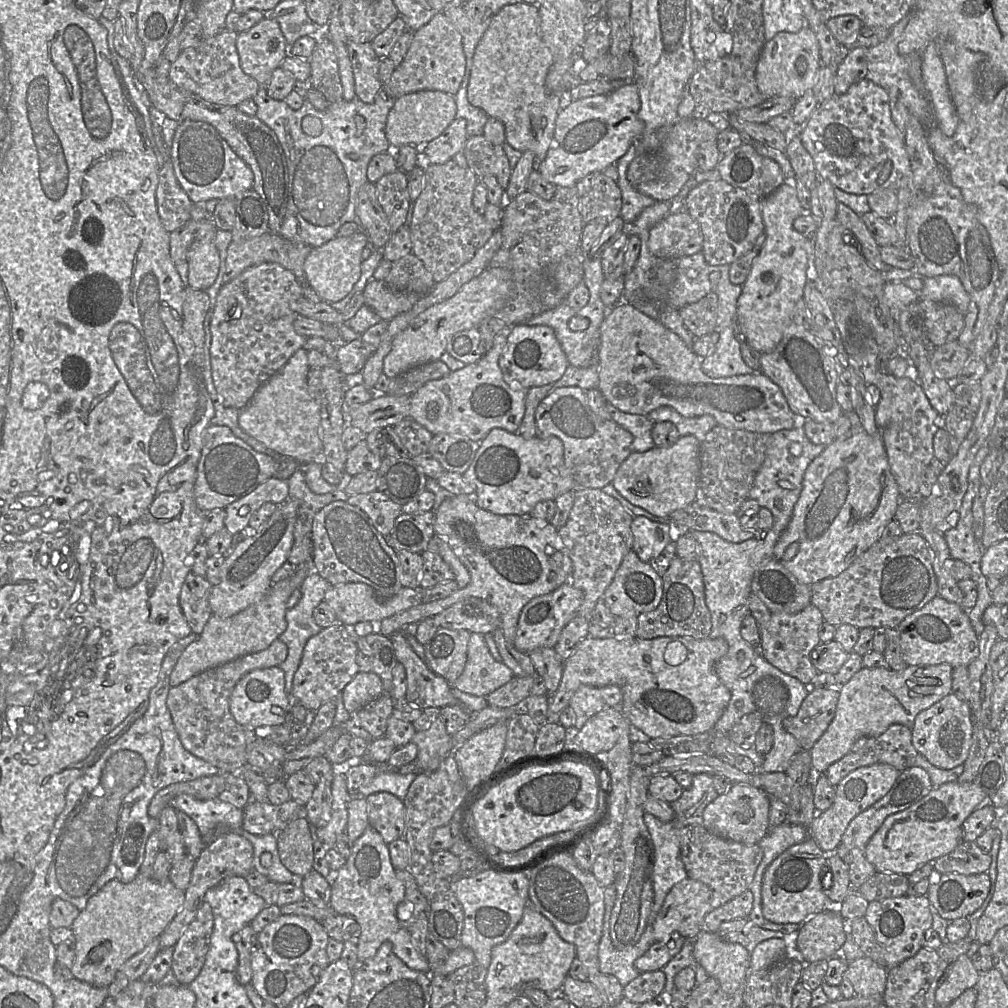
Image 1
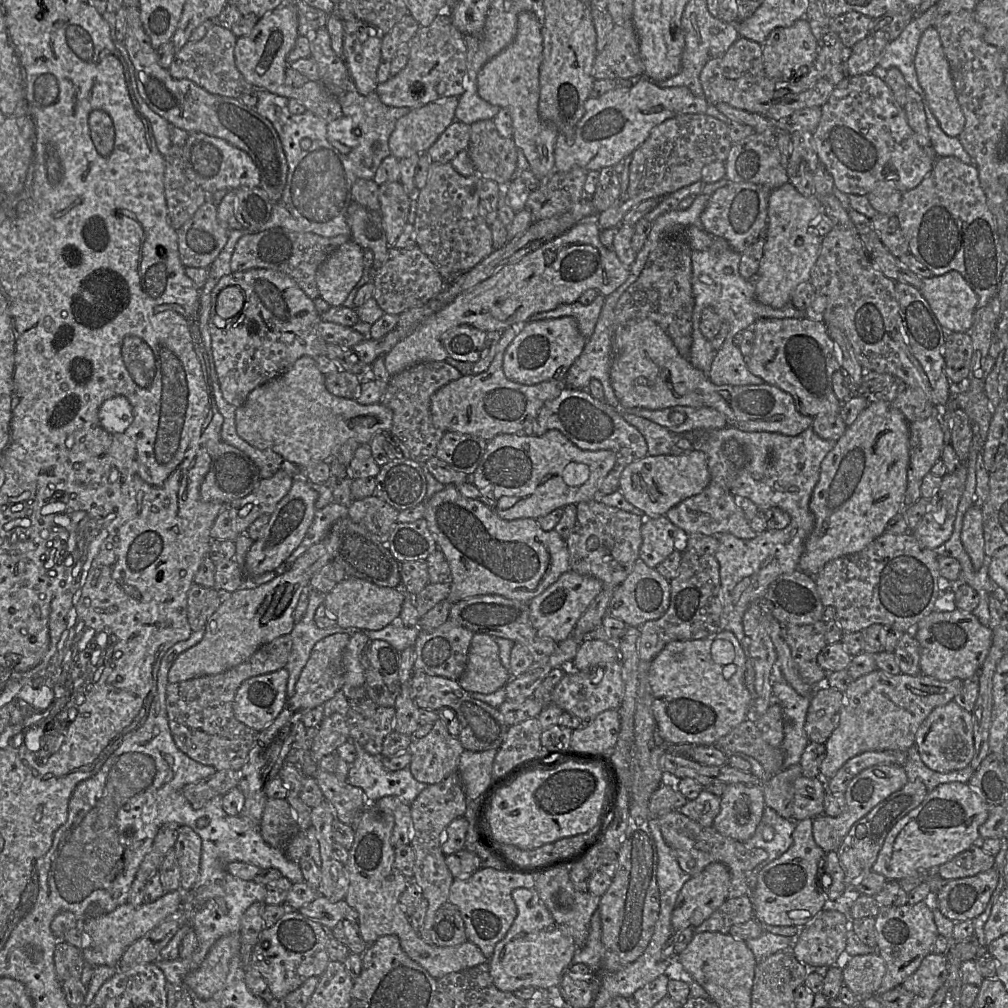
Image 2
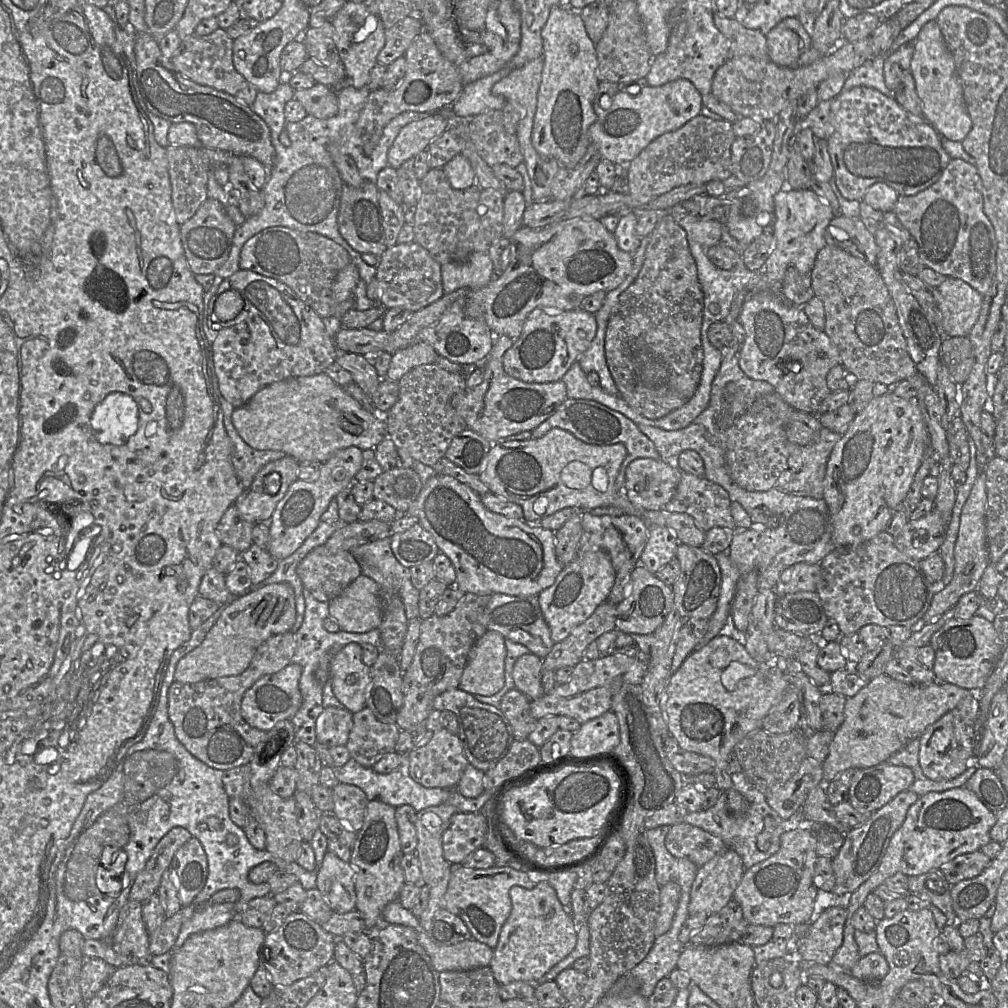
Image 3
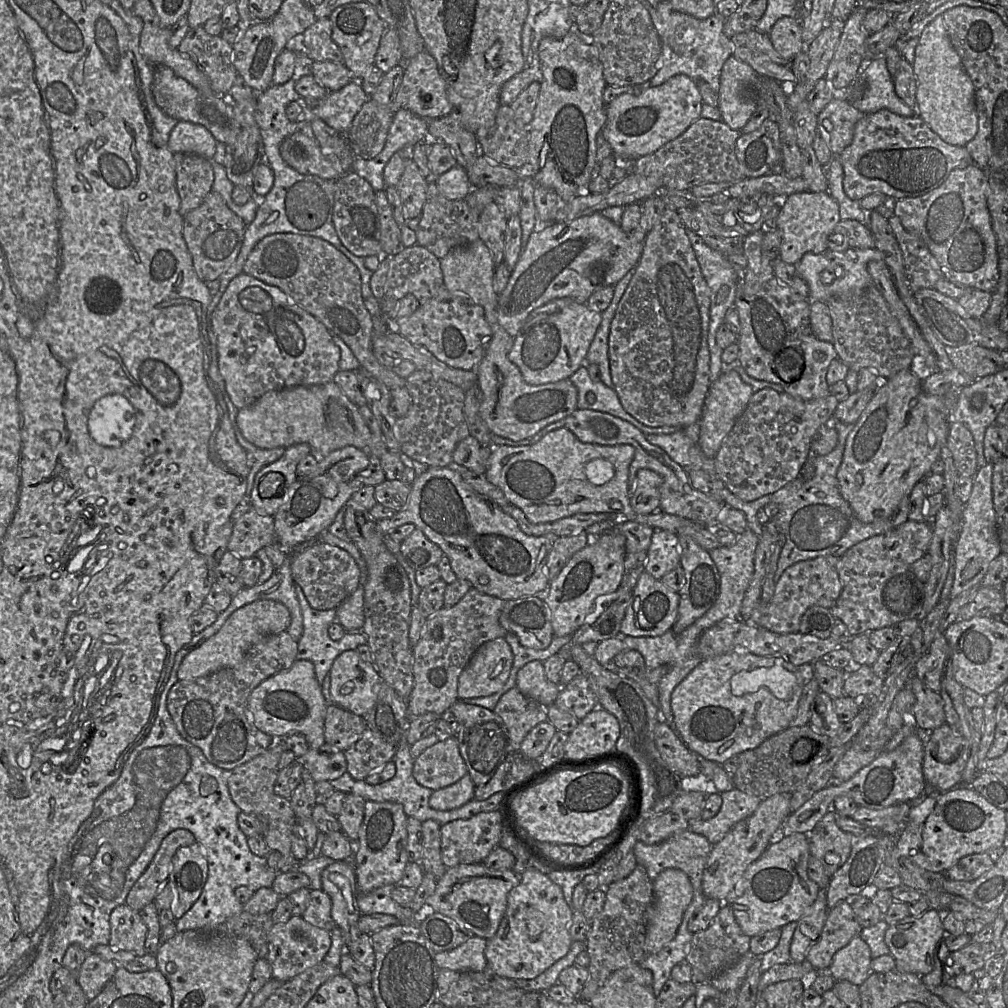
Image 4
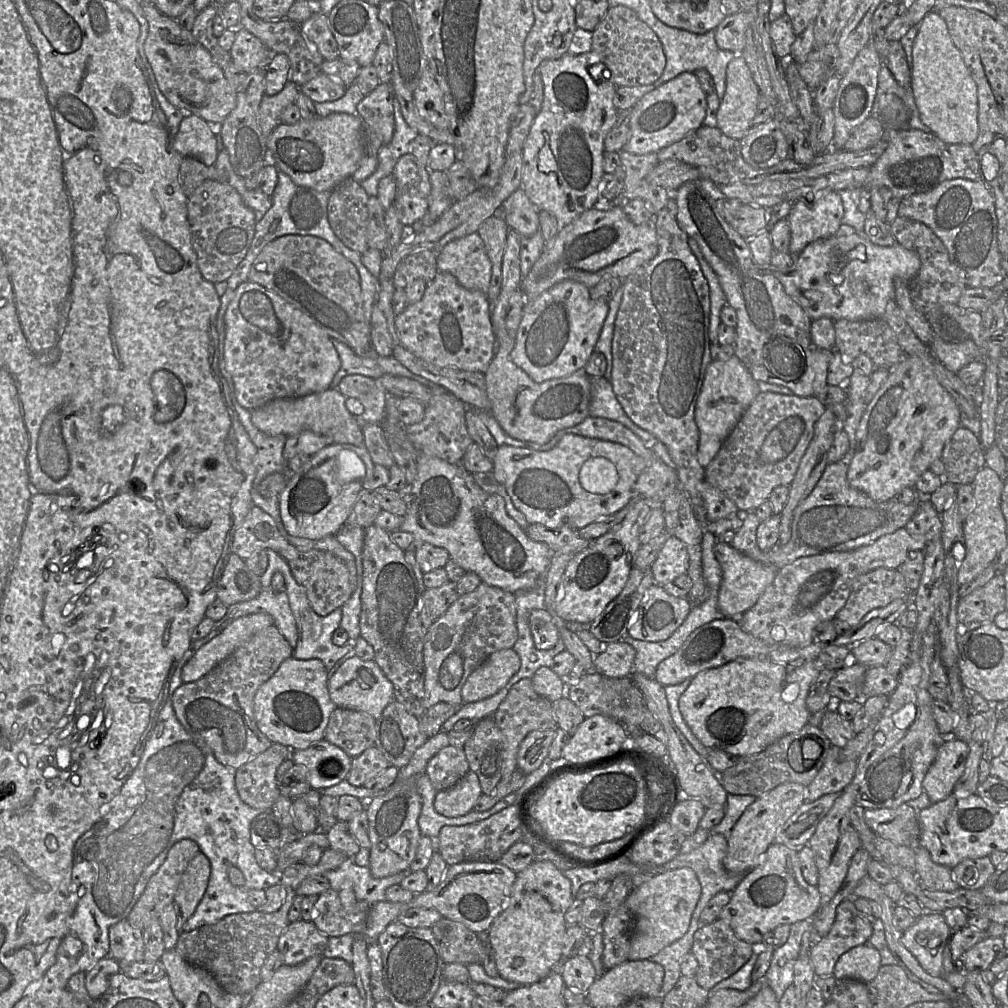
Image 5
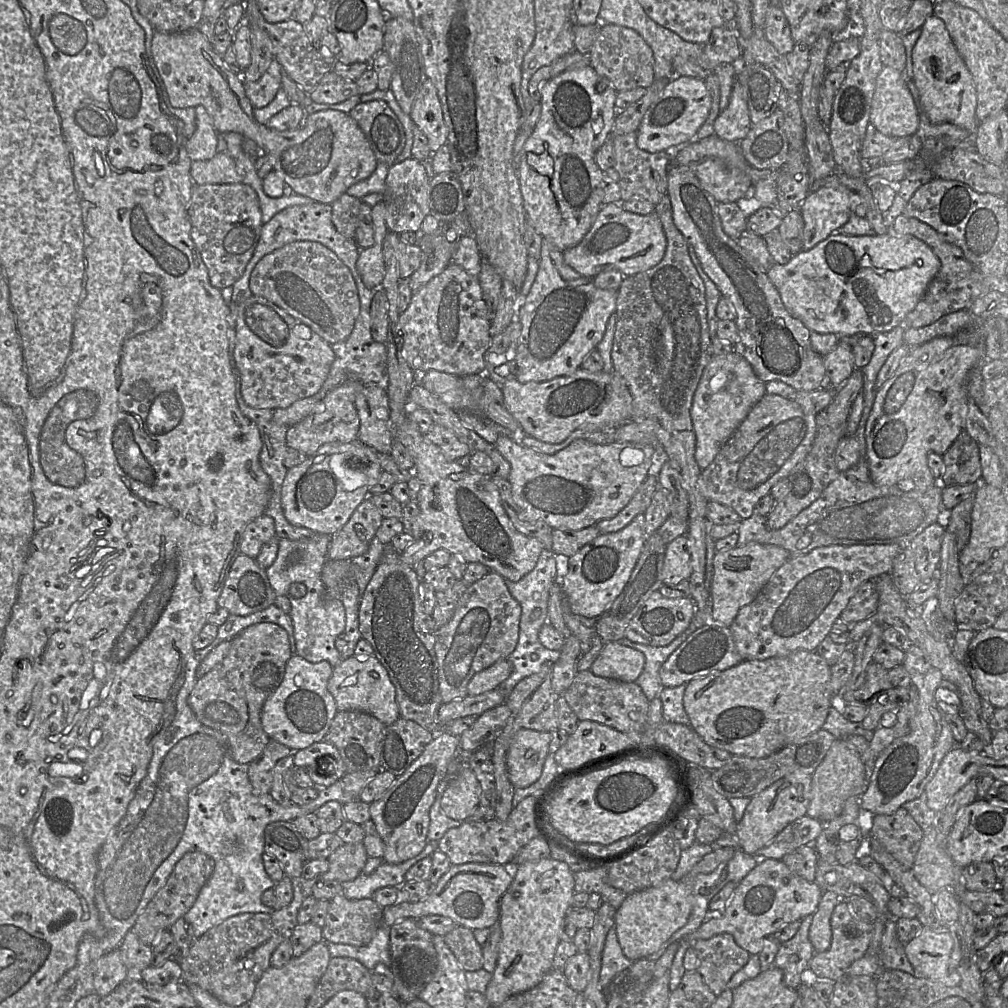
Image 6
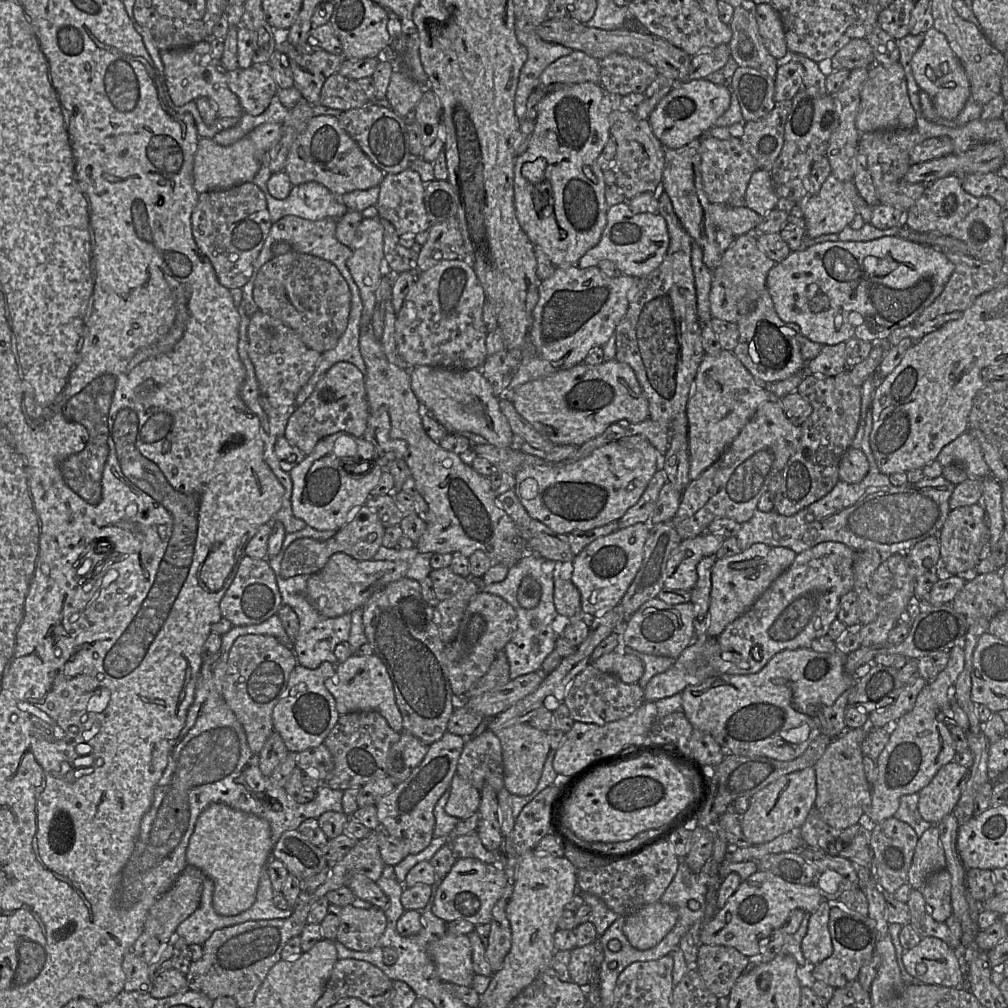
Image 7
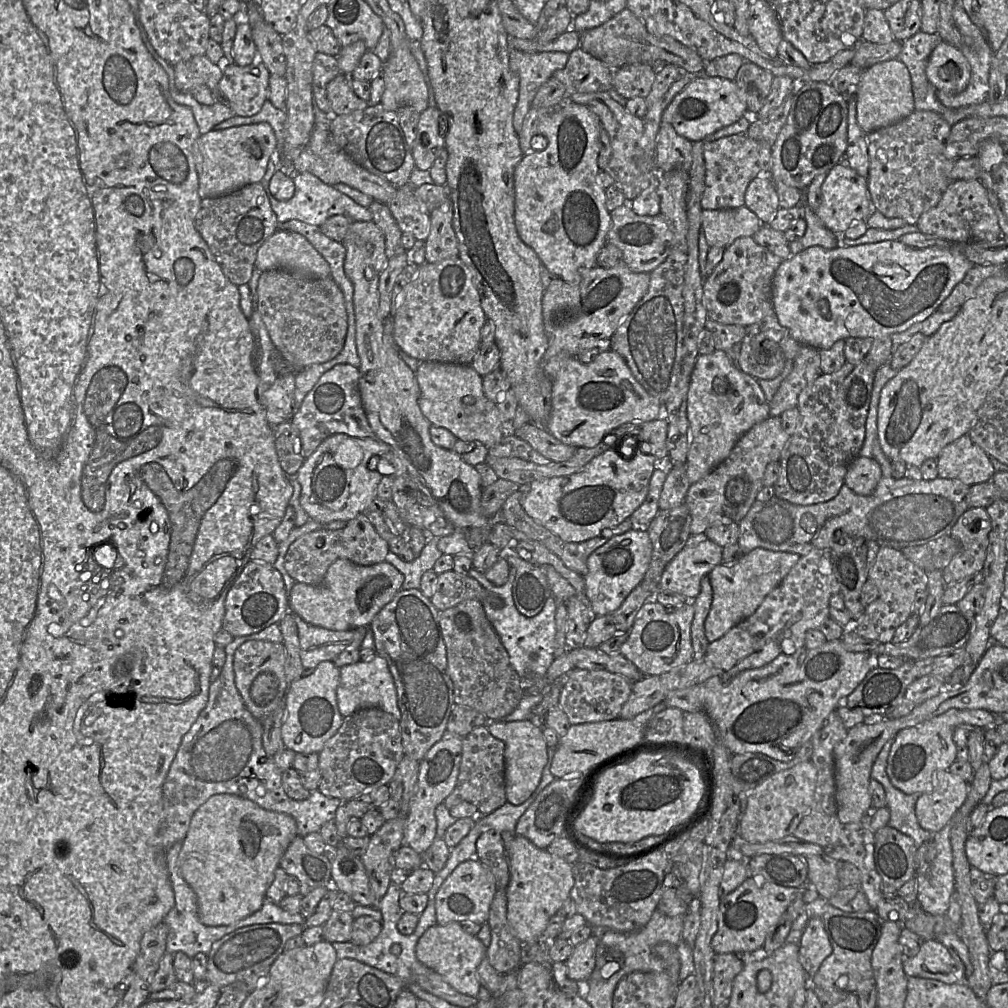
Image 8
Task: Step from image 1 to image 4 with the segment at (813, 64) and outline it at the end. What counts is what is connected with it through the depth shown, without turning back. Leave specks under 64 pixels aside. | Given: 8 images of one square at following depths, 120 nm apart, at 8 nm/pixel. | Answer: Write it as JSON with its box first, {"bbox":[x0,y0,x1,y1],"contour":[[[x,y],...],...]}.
{"bbox":[769,16,804,59],"contour":[[[785,16],[778,19],[769,37],[775,50],[784,59],[791,59],[804,50],[802,25],[797,18]]]}

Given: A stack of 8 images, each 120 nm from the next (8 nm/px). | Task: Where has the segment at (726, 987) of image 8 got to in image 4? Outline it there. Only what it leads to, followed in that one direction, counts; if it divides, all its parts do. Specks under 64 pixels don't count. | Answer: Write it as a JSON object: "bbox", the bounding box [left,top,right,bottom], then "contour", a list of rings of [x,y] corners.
{"bbox":[685,903,750,983],"contour":[[[722,903],[722,907],[709,926],[692,935],[690,950],[685,959],[692,968],[691,982],[710,983],[720,972],[734,965],[742,955],[750,950],[750,938],[738,925],[732,907]]]}

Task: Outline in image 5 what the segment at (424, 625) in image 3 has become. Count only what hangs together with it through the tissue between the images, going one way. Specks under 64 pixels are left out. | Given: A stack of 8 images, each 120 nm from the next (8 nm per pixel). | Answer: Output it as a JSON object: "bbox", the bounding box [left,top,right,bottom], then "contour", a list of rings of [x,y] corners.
{"bbox":[423,582,518,709],"contour":[[[481,582],[472,592],[461,595],[442,616],[433,621],[426,631],[423,646],[425,709],[433,707],[440,702],[454,706],[463,705],[461,690],[469,675],[492,653],[513,648],[518,638],[515,601],[514,593]]]}

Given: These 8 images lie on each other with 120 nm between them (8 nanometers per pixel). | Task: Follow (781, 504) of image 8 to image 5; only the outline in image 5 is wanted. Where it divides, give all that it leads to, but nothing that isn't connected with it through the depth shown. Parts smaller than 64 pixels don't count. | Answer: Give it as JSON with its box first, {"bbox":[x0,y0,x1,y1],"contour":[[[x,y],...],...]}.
{"bbox":[730,369,917,570],"contour":[[[854,369],[844,384],[847,394],[845,403],[847,417],[842,430],[849,437],[849,450],[840,461],[826,465],[820,480],[811,493],[795,509],[789,541],[784,546],[777,543],[770,550],[762,551],[757,545],[756,538],[757,529],[761,523],[760,519],[755,512],[739,511],[738,515],[743,516],[743,525],[736,532],[735,538],[730,544],[733,548],[753,560],[774,565],[780,570],[798,558],[856,550],[874,543],[884,535],[905,528],[917,510],[916,503],[904,504],[896,498],[884,502],[875,501],[866,493],[852,487],[847,479],[848,468],[856,450],[856,431],[868,406],[865,401],[865,391],[869,383],[870,376],[864,378],[864,374],[858,369]]]}

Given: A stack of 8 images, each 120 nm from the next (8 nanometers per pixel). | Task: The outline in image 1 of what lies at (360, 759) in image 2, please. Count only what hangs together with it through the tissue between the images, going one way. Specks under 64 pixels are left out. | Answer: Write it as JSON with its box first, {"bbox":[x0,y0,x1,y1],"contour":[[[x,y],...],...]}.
{"bbox":[358,766,416,801],"contour":[[[386,766],[368,786],[359,789],[358,796],[366,798],[374,793],[388,792],[403,801],[416,776],[416,774],[403,775]]]}

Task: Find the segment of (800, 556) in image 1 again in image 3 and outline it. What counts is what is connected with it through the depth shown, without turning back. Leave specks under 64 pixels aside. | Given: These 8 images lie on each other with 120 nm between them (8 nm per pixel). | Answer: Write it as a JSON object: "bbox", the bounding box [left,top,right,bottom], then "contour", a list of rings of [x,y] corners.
{"bbox":[823,387,929,547],"contour":[[[878,387],[877,395],[869,402],[869,404],[865,407],[863,411],[856,414],[846,433],[834,446],[827,461],[826,475],[824,478],[823,495],[830,512],[830,518],[833,528],[831,539],[835,547],[857,545],[875,537],[880,532],[885,531],[888,523],[890,522],[893,514],[895,513],[895,508],[900,503],[902,503],[904,498],[906,497],[913,482],[914,476],[922,463],[926,447],[929,445],[929,433],[927,425],[923,419],[921,410],[919,408],[917,397],[915,398],[899,397],[896,396],[889,389],[890,388],[880,389]]]}

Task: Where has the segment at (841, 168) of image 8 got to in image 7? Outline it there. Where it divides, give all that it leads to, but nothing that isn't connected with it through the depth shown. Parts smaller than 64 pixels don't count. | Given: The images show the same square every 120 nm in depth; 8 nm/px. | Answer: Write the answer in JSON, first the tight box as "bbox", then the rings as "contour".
{"bbox":[800,173,859,238],"contour":[[[831,173],[817,194],[800,200],[803,201],[807,236],[816,238],[838,234],[849,226],[858,214],[855,206],[857,196],[859,193],[854,183],[840,181]]]}

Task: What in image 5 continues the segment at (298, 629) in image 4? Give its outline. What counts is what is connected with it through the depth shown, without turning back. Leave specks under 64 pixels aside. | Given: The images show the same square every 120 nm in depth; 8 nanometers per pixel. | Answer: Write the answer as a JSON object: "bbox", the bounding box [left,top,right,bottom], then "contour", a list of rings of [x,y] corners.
{"bbox":[216,587,298,649],"contour":[[[271,587],[263,588],[260,594],[254,599],[239,602],[228,606],[230,611],[224,620],[224,625],[219,628],[216,636],[235,619],[255,614],[267,613],[274,621],[274,625],[280,630],[293,649],[298,642],[298,630],[296,622],[289,605],[289,598],[286,592],[274,592]]]}

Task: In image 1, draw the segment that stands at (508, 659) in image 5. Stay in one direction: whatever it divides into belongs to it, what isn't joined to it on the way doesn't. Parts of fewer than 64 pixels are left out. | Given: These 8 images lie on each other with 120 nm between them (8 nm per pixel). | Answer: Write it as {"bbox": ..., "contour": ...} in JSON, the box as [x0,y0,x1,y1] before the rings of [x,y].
{"bbox":[451,633,514,697],"contour":[[[472,633],[464,671],[451,687],[473,696],[486,697],[513,677],[514,674],[509,667],[492,657],[484,636]]]}

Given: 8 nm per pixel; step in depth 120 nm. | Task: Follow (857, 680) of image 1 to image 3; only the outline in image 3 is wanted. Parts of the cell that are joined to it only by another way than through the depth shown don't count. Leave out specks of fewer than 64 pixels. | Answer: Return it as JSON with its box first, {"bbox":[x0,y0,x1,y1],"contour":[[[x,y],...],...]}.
{"bbox":[822,674,974,784],"contour":[[[881,674],[846,700],[844,721],[835,732],[829,754],[822,763],[823,784],[837,778],[847,769],[865,769],[883,762],[974,692],[957,685],[935,681],[909,685]]]}

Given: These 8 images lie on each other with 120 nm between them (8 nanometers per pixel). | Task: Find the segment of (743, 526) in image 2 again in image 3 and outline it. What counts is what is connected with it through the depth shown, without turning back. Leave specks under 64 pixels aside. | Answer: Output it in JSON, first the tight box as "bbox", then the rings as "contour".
{"bbox":[662,472,736,532],"contour":[[[682,472],[674,497],[662,510],[690,515],[705,532],[714,527],[736,531],[731,503],[728,492],[719,484]]]}

